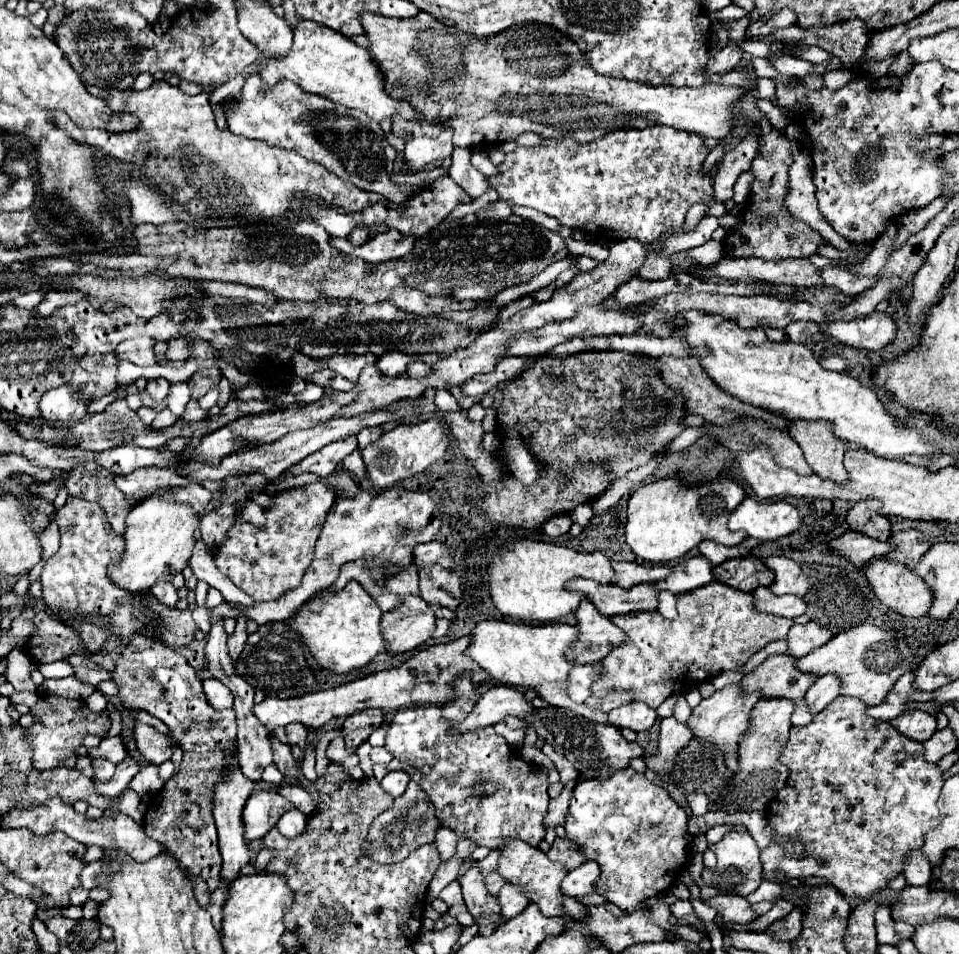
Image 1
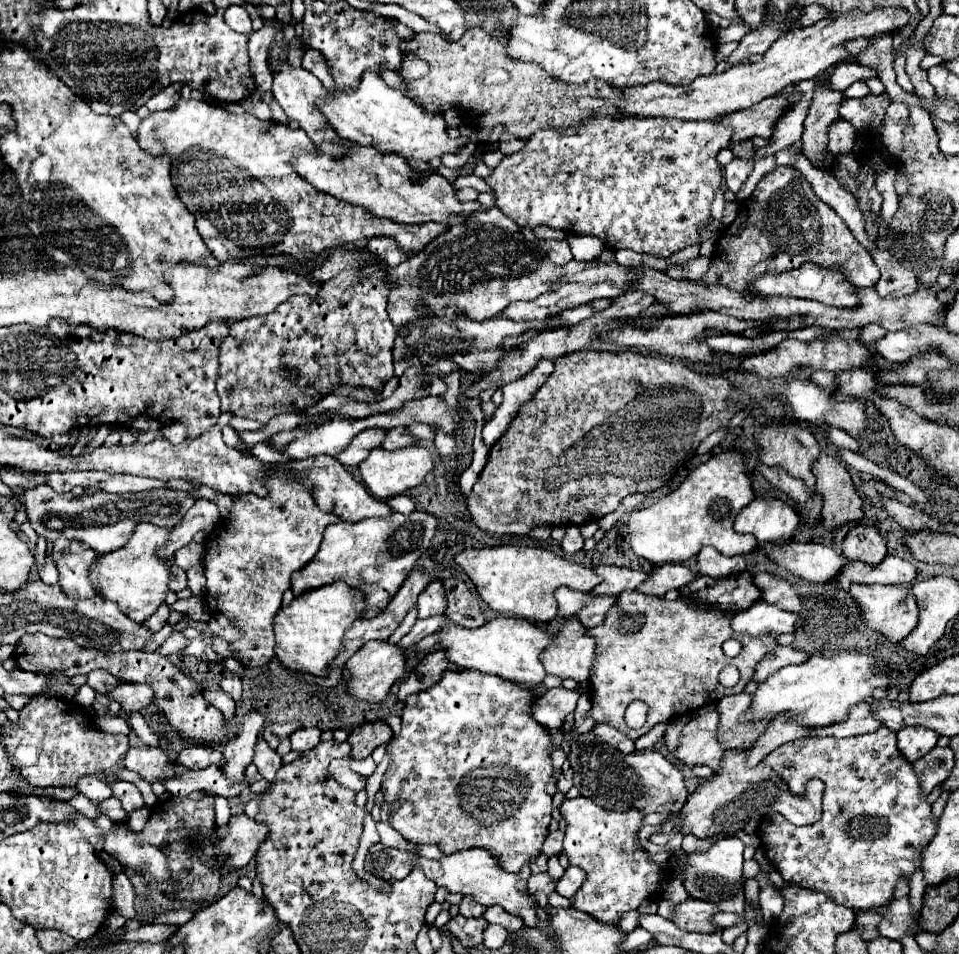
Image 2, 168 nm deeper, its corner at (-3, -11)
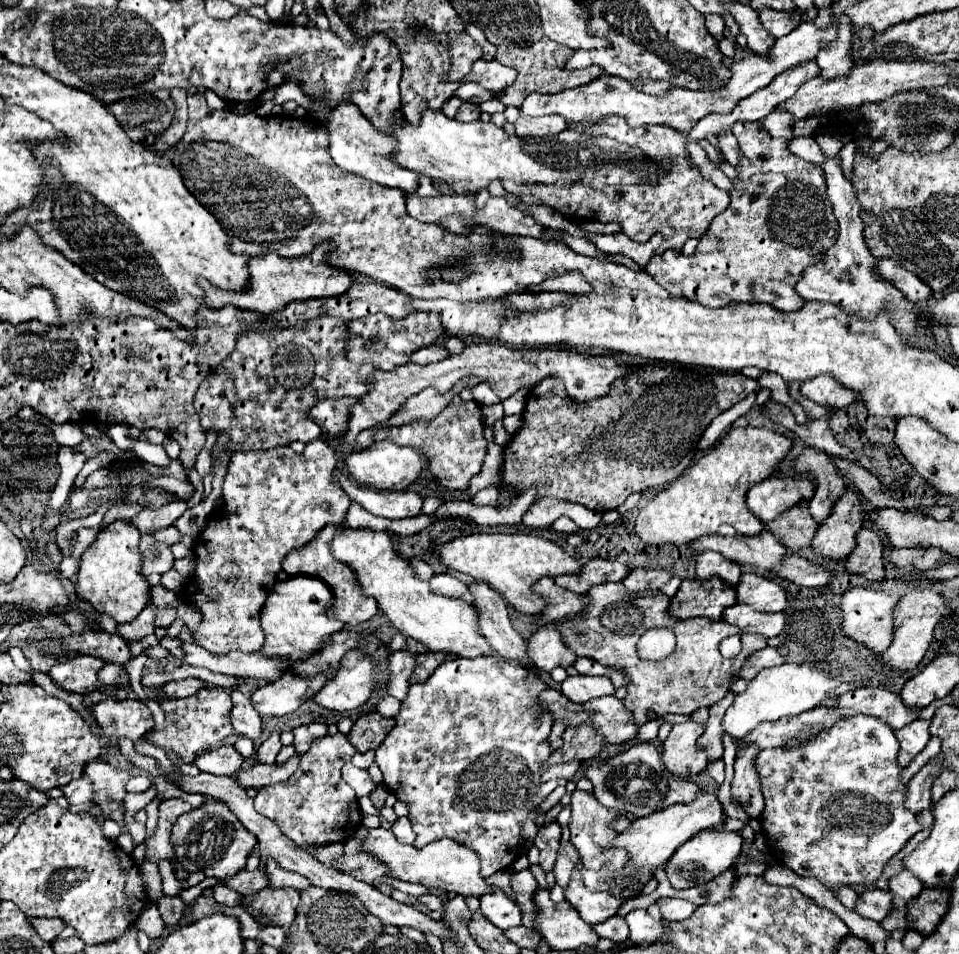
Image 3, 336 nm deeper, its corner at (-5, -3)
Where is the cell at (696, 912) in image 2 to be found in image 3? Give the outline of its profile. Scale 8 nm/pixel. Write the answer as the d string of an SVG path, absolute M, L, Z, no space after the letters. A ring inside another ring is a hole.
M659 898L657 906L665 920L685 920L695 910L695 906L691 902L679 900L679 898Z

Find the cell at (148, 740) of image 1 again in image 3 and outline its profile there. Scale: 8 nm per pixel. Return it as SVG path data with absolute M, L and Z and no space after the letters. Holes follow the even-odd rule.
M221 746L221 748L215 748L215 750L201 754L195 760L195 766L201 772L231 776L231 774L235 774L235 770L241 770L243 762L245 762L245 758L233 746Z

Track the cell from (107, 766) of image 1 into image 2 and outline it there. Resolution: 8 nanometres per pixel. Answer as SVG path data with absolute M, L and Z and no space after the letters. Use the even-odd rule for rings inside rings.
M85 776L77 782L77 788L81 794L85 794L87 798L91 798L95 804L111 798L111 790L109 786L99 778L99 776Z

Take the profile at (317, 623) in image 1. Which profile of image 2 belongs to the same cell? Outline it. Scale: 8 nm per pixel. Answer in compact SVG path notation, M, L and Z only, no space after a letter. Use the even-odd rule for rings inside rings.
M335 582L329 586L321 586L319 590L311 590L293 598L287 608L281 608L275 618L275 654L283 666L323 676L329 674L327 668L331 662L345 652L343 636L349 626L357 620L357 614L365 610L365 600L361 592L353 592L345 582Z

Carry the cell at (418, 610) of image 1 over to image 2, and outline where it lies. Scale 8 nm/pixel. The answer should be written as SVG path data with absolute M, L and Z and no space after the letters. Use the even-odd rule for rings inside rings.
M373 640L367 642L365 646L361 646L359 652L355 652L349 660L349 690L351 694L355 694L359 700L371 700L371 702L381 702L389 688L403 678L405 674L405 654L407 650L401 648L399 644L389 644L387 640Z

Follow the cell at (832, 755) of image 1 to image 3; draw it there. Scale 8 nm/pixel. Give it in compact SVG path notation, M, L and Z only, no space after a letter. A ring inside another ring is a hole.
M871 716L845 718L797 750L761 750L755 760L765 798L761 828L773 858L799 876L817 878L827 888L841 884L873 886L885 862L921 830L917 816L903 806L905 786L899 782L901 768L897 766L897 750L899 742L893 730Z

